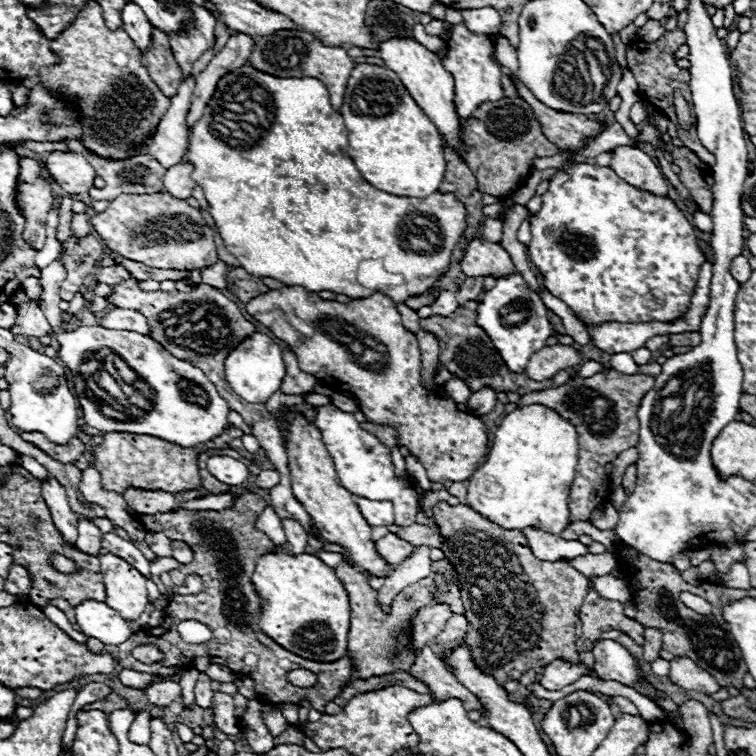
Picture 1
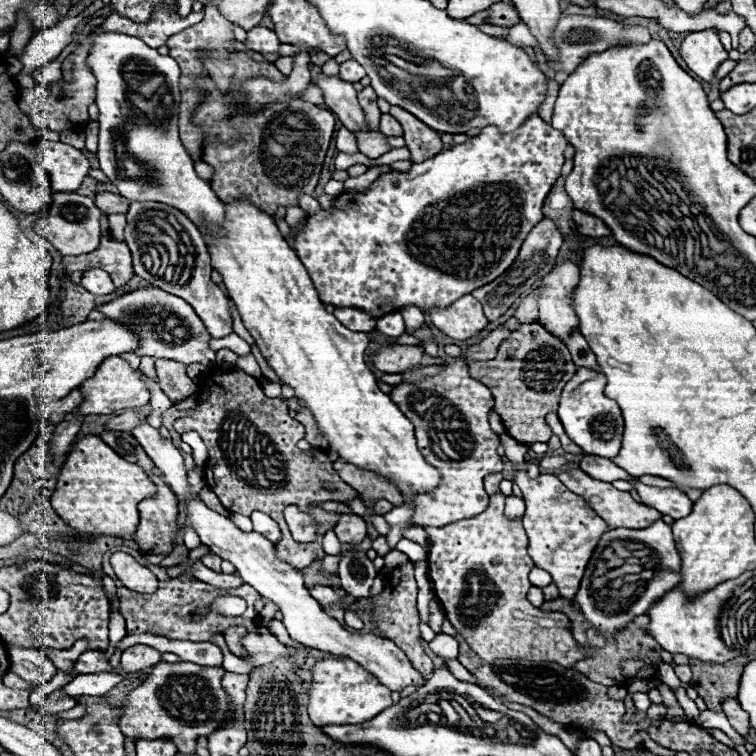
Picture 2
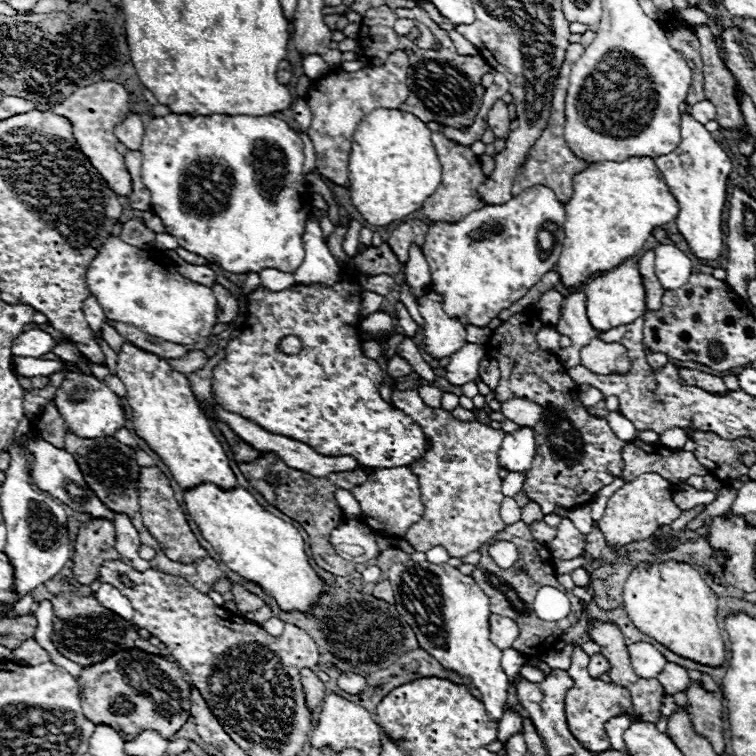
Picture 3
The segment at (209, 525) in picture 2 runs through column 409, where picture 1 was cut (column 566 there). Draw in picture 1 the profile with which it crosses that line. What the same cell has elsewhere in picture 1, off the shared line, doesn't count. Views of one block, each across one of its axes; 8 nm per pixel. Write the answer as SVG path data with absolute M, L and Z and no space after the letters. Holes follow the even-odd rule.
M578 652L578 656L580 656L578 664L570 664L566 660L552 660L544 668L540 684L546 690L560 690L560 688L576 682L580 676L588 676L592 670L592 664L594 664L594 656L592 656L592 652Z

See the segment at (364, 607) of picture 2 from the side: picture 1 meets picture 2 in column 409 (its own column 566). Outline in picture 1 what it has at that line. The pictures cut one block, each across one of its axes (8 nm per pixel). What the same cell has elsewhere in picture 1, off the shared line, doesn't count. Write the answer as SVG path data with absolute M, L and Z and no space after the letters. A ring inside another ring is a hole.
M440 502L434 506L434 516L442 530L442 536L446 538L442 542L442 552L456 566L456 572L460 576L462 602L466 608L466 618L470 622L464 644L472 648L474 662L484 672L490 672L500 684L508 680L520 680L526 670L546 666L554 658L566 658L576 662L576 622L580 606L590 592L586 576L576 572L568 562L538 560L530 552L530 546L520 530L504 530L498 524L482 518L470 506L448 506L446 502Z

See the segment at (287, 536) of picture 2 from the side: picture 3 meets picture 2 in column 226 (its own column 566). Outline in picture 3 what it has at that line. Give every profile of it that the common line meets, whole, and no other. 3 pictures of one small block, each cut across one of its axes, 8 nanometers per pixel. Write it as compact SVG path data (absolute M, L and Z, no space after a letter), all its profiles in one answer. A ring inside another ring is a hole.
M534 312L516 314L508 318L500 328L492 332L484 350L488 358L498 360L500 384L496 388L496 400L506 402L510 398L524 398L544 408L542 418L534 426L536 456L524 492L530 500L538 502L544 514L556 508L582 506L594 498L598 490L612 484L624 470L622 448L626 440L620 440L608 426L606 416L590 416L578 400L578 384L568 376L566 368L552 354L536 344L536 332L544 324Z

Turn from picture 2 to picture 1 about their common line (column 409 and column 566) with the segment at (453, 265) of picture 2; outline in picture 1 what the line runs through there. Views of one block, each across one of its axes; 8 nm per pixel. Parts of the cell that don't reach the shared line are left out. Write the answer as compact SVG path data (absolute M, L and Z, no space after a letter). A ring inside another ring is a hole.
M574 164L568 170L560 170L552 180L548 192L542 196L542 208L538 214L532 216L530 220L530 232L532 232L532 242L528 246L528 256L530 262L538 268L542 284L564 304L572 308L572 312L584 322L584 324L602 324L602 322L672 322L684 316L690 308L690 298L696 288L698 272L700 266L706 262L706 256L700 252L696 244L696 234L690 224L690 220L682 214L682 210L670 200L668 196L652 196L650 192L638 190L632 184L624 182L618 178L610 168L604 166L592 166L592 164Z

